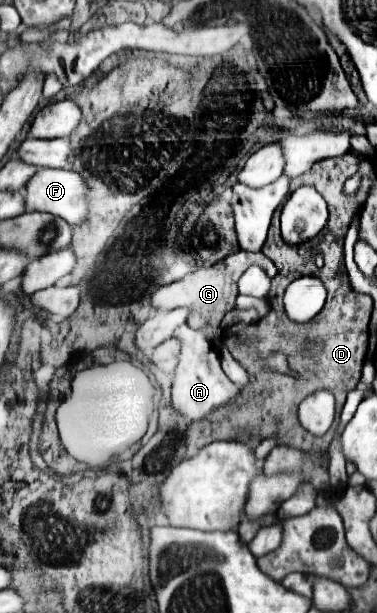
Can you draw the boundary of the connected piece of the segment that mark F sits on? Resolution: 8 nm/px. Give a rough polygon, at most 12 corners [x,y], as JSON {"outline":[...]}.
{"outline":[[41,168],[27,206],[81,226],[85,182],[77,172]]}

